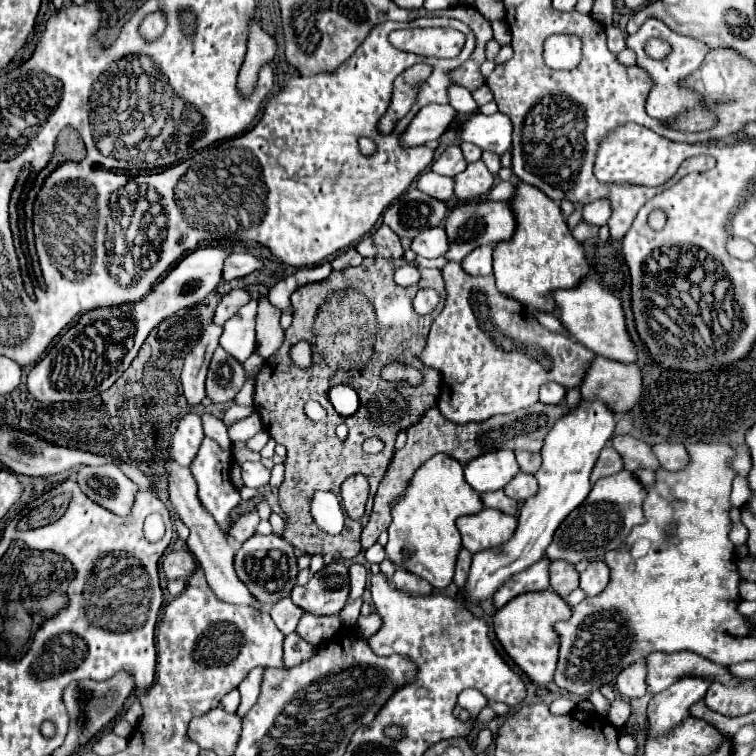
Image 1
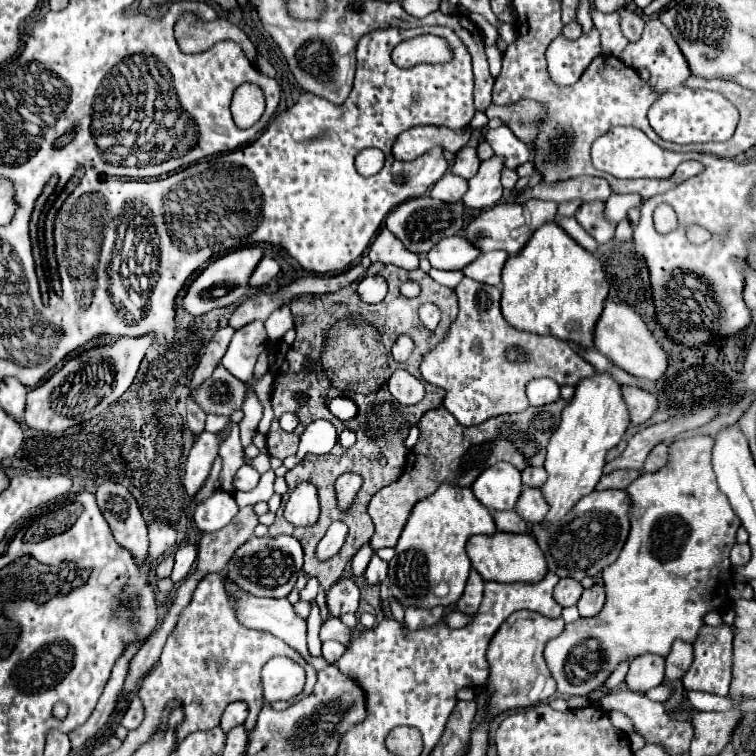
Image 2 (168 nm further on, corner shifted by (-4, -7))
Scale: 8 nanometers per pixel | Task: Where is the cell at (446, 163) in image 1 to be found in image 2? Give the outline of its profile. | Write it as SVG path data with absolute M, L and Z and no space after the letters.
M462 147L456 153L452 173L458 177L464 177L464 179L470 179L478 171L478 165L480 165L480 159L476 155L476 149L474 147Z

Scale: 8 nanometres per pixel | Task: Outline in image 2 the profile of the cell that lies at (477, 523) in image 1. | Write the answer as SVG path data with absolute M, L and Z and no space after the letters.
M496 531L494 535L474 535L466 545L468 557L472 567L482 575L484 581L498 581L498 583L538 583L548 573L546 559L536 545L536 539L526 535L512 535Z

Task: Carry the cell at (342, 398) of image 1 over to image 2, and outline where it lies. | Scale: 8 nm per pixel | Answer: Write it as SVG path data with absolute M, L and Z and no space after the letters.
M332 399L332 401L328 403L328 407L330 407L330 411L332 411L338 419L342 419L342 421L354 417L356 411L358 411L358 409L356 409L356 403L350 401L350 399Z

